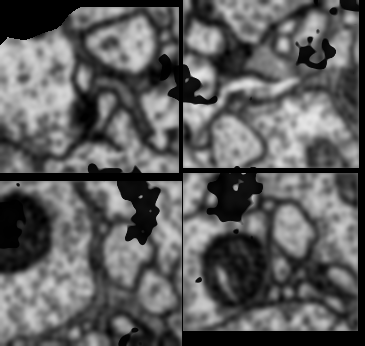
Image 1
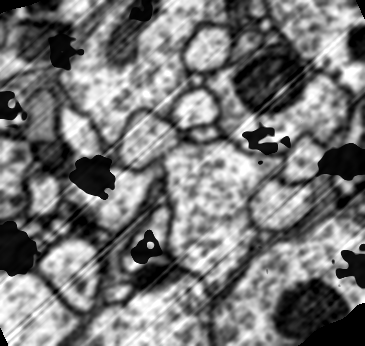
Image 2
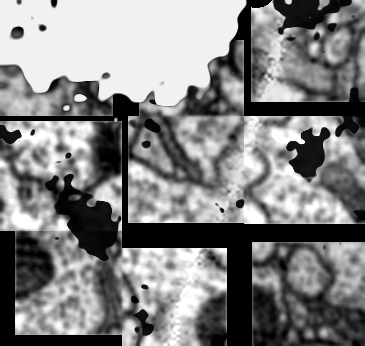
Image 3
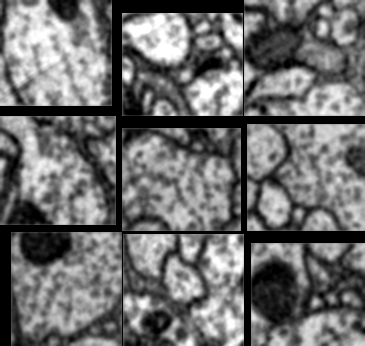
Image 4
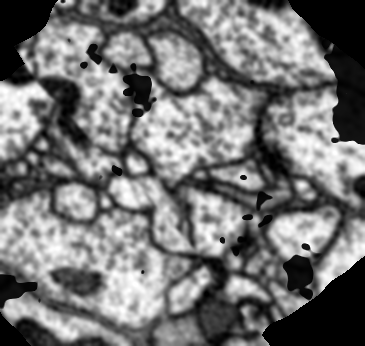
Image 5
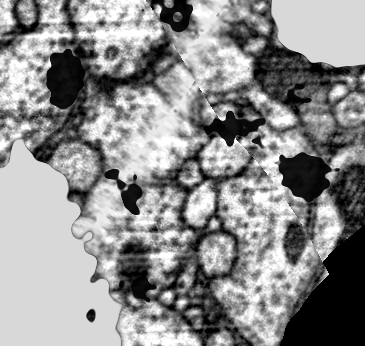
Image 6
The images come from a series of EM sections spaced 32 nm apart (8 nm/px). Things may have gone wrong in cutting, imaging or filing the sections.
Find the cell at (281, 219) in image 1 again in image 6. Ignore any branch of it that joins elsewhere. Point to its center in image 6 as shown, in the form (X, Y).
(216, 252)

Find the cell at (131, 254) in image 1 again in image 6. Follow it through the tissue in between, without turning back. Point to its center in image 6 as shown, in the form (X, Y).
(72, 166)

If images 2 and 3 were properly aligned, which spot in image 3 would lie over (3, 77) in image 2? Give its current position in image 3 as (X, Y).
(360, 50)

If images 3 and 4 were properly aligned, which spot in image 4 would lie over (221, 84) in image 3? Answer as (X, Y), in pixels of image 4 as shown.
(223, 30)

